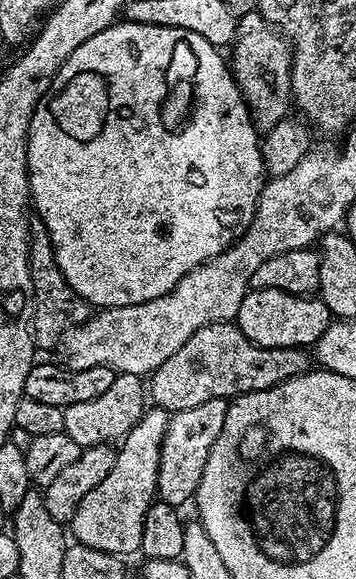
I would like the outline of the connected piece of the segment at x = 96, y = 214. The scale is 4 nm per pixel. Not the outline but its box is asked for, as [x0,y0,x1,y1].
[28,20,266,308]

